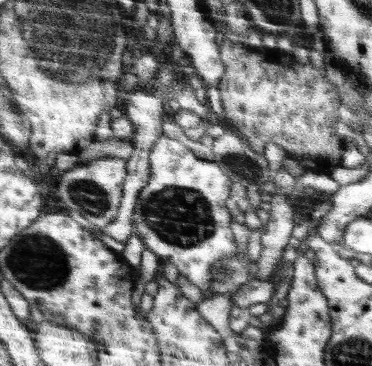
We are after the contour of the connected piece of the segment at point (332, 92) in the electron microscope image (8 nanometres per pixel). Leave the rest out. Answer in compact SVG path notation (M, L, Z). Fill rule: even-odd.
M224 39L223 61L226 75L217 86L220 91L224 115L233 129L242 135L255 154L264 156L265 145L277 143L287 152L288 157L297 160L307 171L331 173L341 166L343 139L336 134L334 123L338 119L339 94L333 82L324 77L311 62L297 63L293 55L272 49L253 49Z

